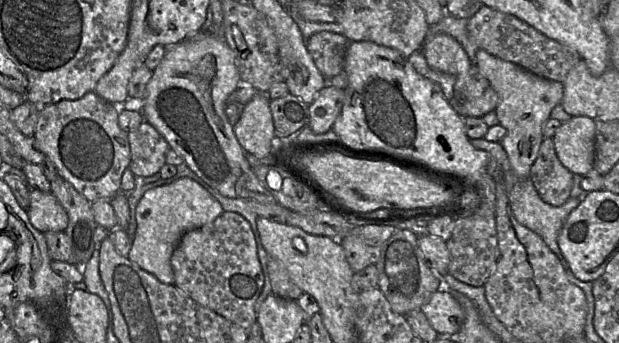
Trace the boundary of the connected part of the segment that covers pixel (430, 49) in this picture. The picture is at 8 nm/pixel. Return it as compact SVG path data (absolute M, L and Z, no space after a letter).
M447 34L428 37L422 47L428 66L439 72L459 76L466 74L471 60L460 43Z

